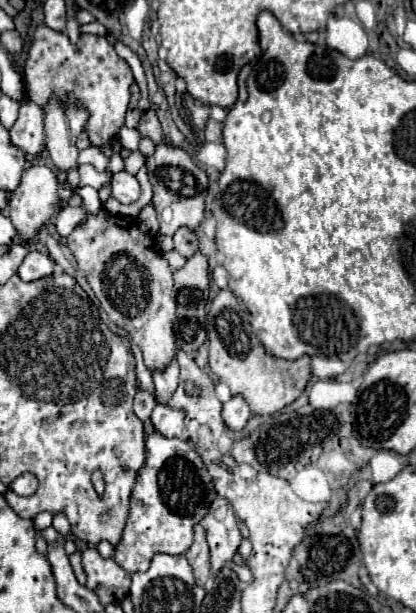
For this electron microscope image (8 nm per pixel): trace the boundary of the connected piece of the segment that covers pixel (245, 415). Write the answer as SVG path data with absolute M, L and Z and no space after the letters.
M241 394L237 396L231 396L225 404L223 404L223 420L229 428L233 430L241 430L247 420L251 418L251 410L245 402L245 398L241 398Z

